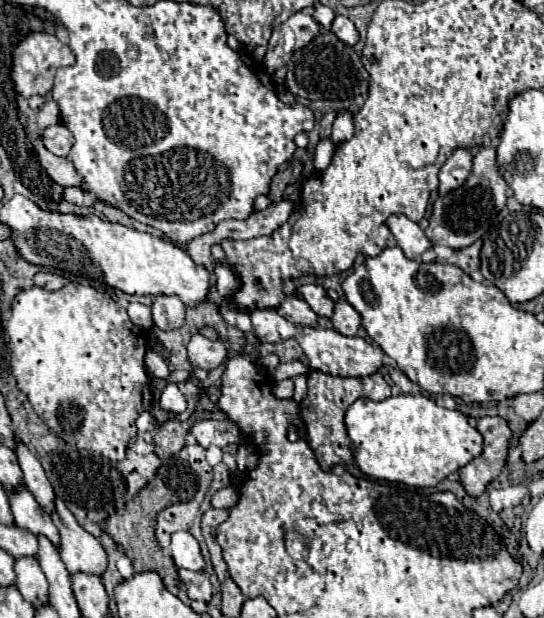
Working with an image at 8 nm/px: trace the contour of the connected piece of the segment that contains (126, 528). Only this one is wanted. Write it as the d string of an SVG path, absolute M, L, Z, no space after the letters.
M157 471L157 477L153 479L153 483L149 483L145 489L139 491L139 495L129 501L123 509L116 510L114 514L102 522L102 529L115 541L119 549L124 549L125 554L133 559L135 563L135 571L157 571L165 583L165 587L169 587L169 591L177 595L179 588L179 573L177 567L173 563L171 557L163 555L157 539L155 539L155 517L159 511L163 511L165 507L177 503L177 495L165 485L161 473Z

